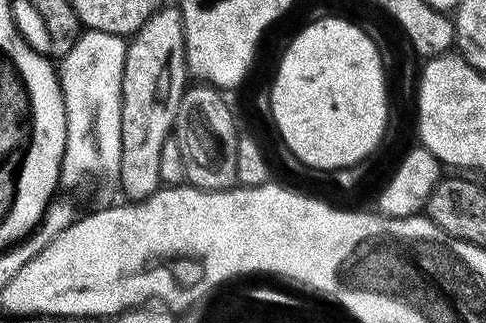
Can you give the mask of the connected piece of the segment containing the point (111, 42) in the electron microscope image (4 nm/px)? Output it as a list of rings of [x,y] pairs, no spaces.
[[[87,30],[80,33],[58,67],[65,100],[65,152],[59,169],[60,187],[83,186],[90,178],[118,175],[121,164],[121,76],[127,42],[118,34]]]

